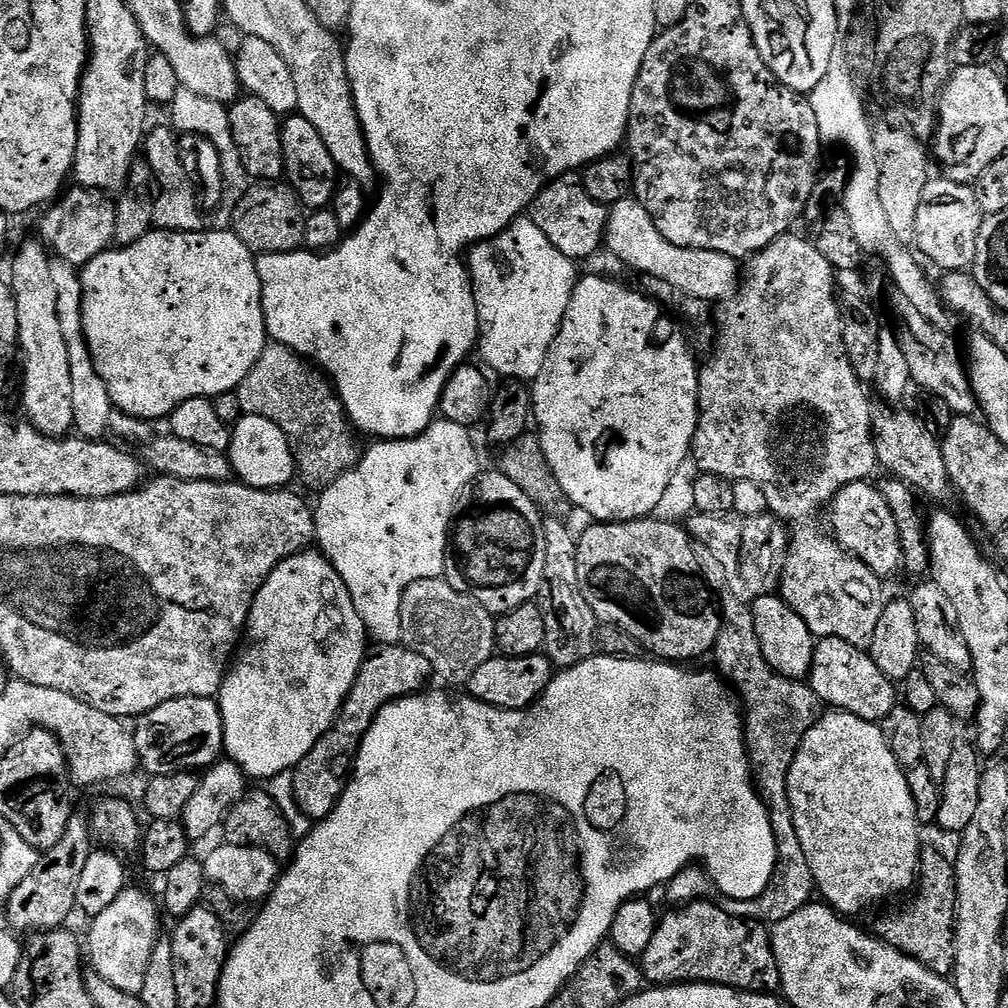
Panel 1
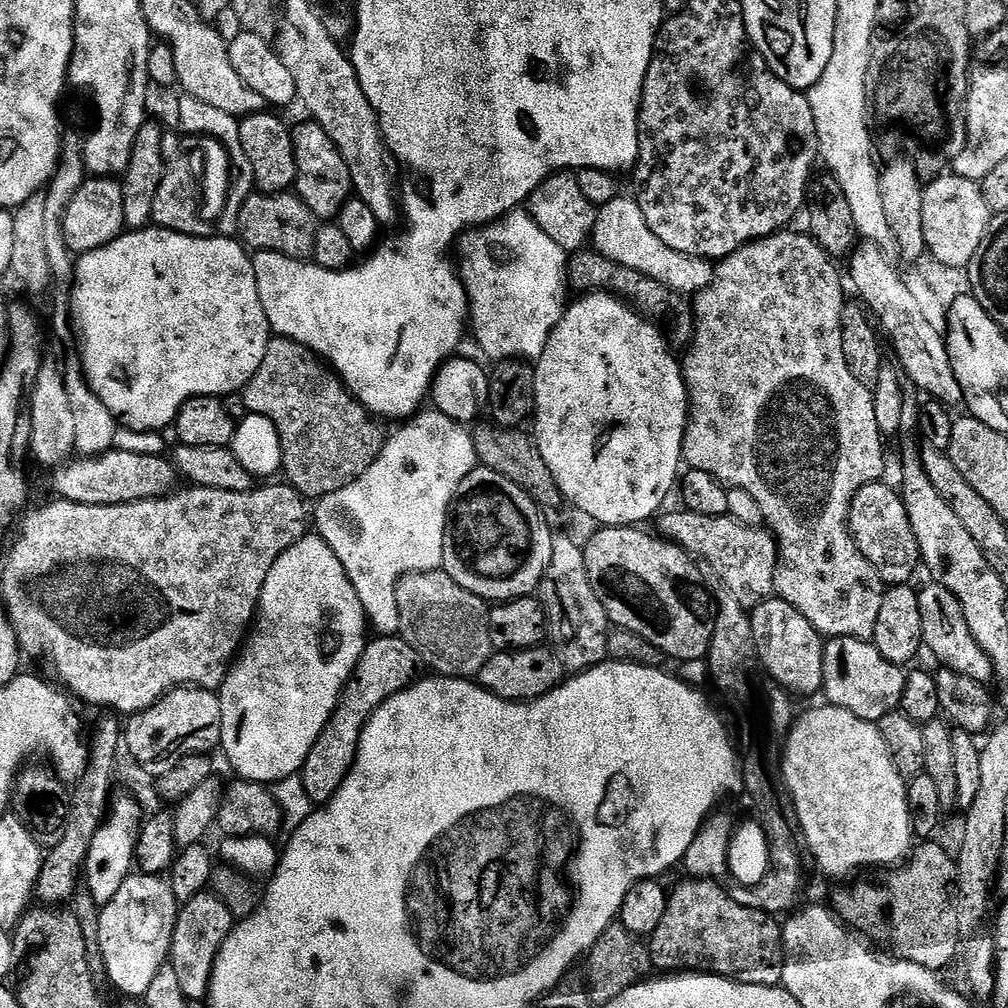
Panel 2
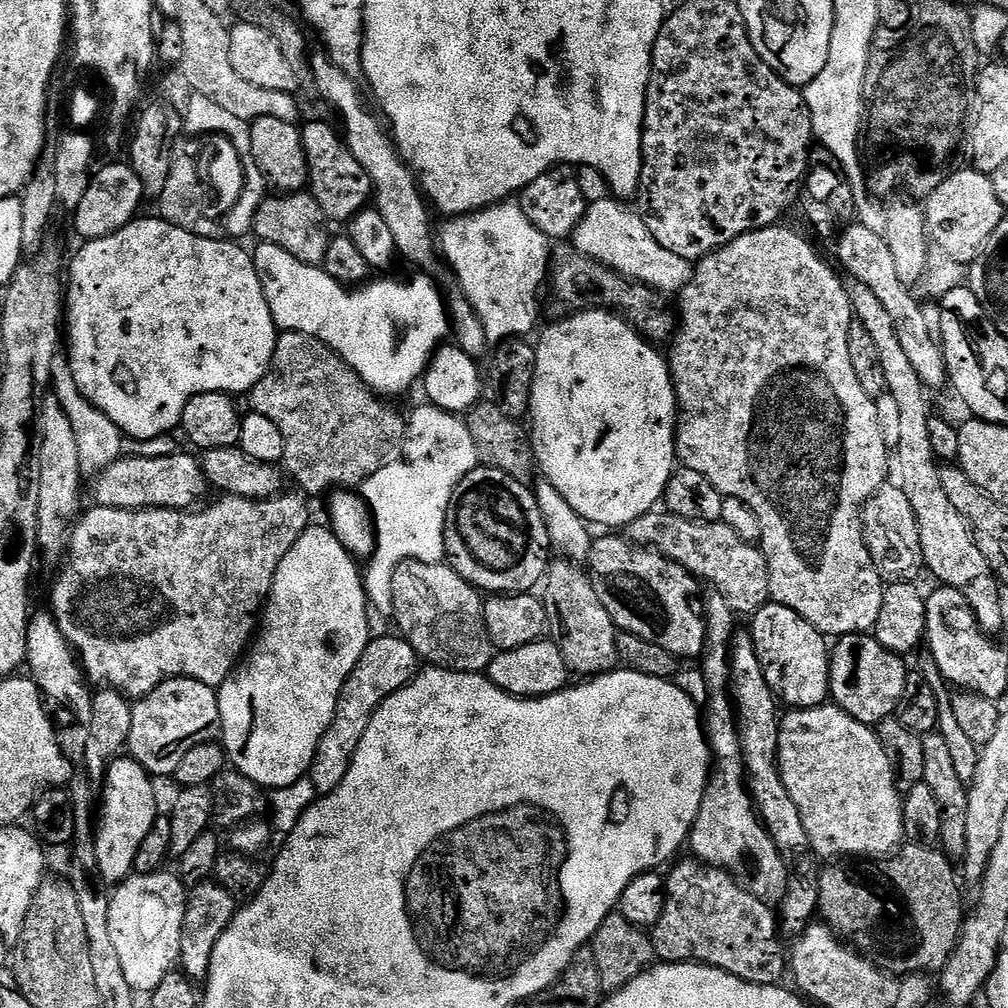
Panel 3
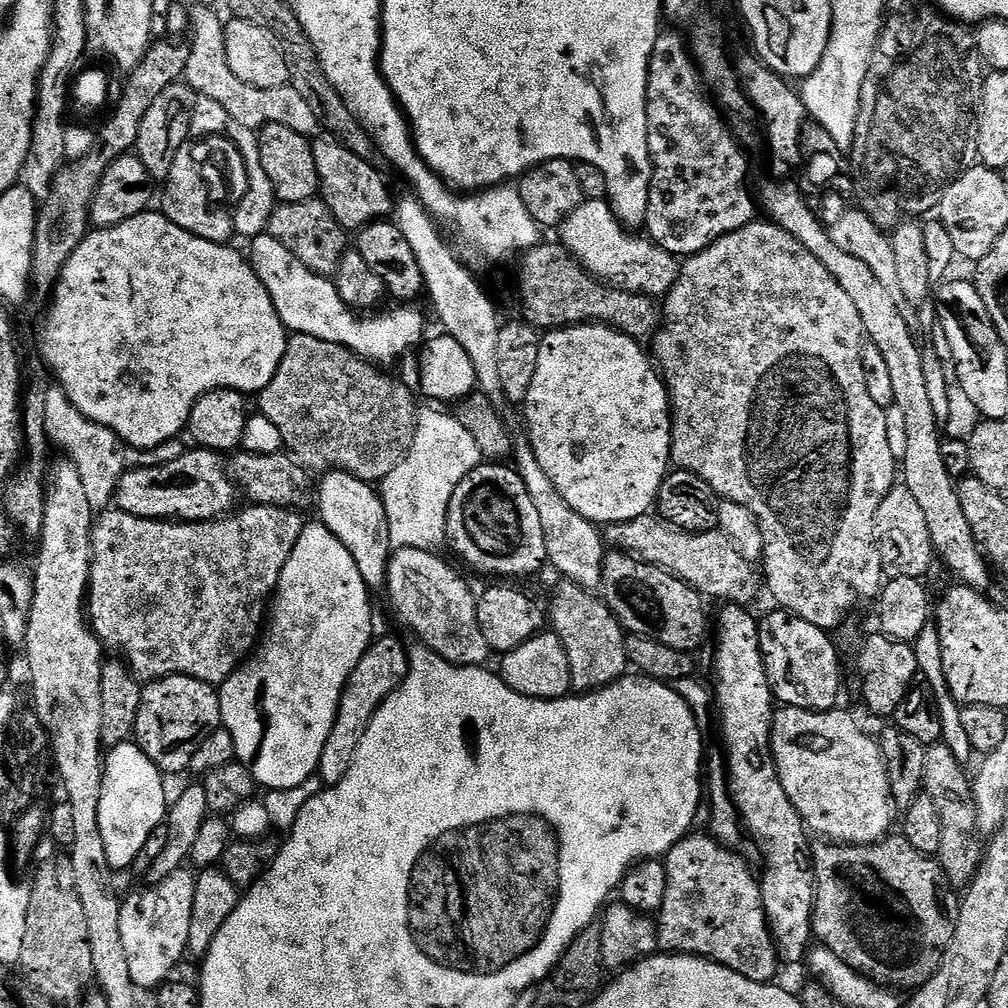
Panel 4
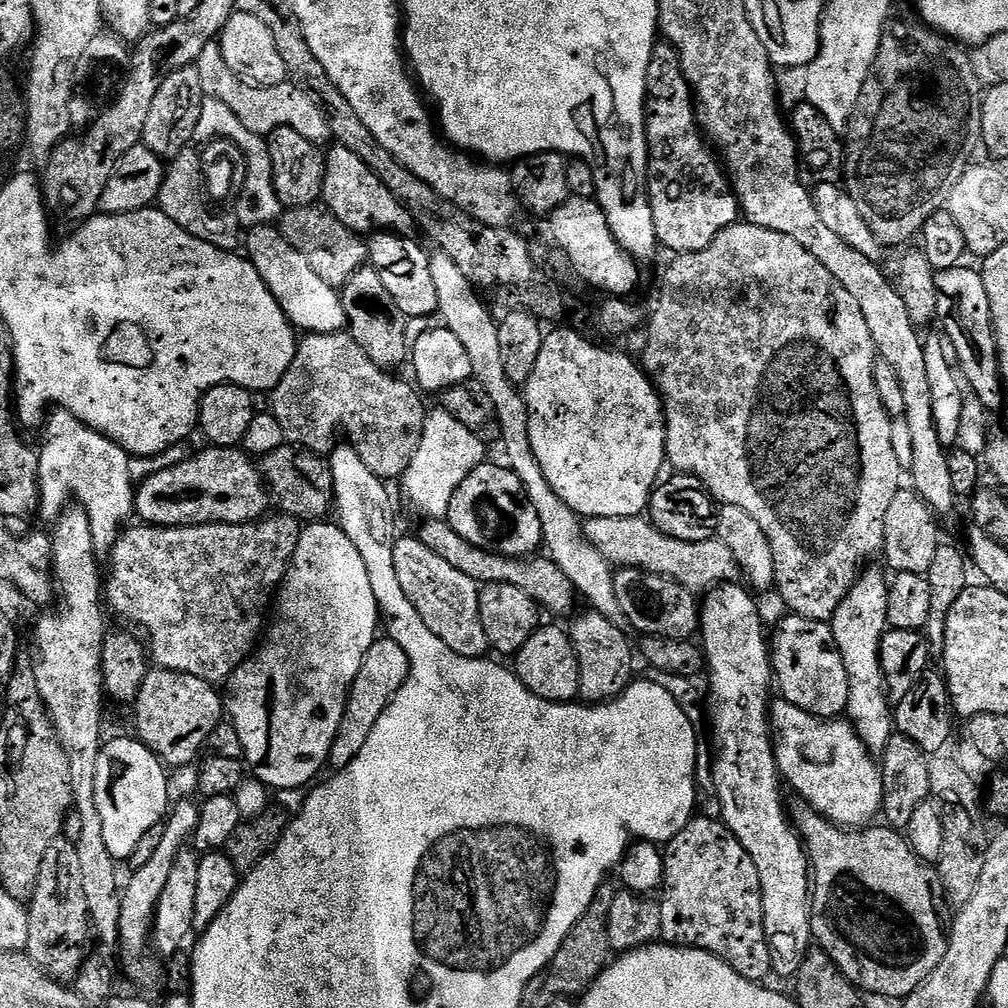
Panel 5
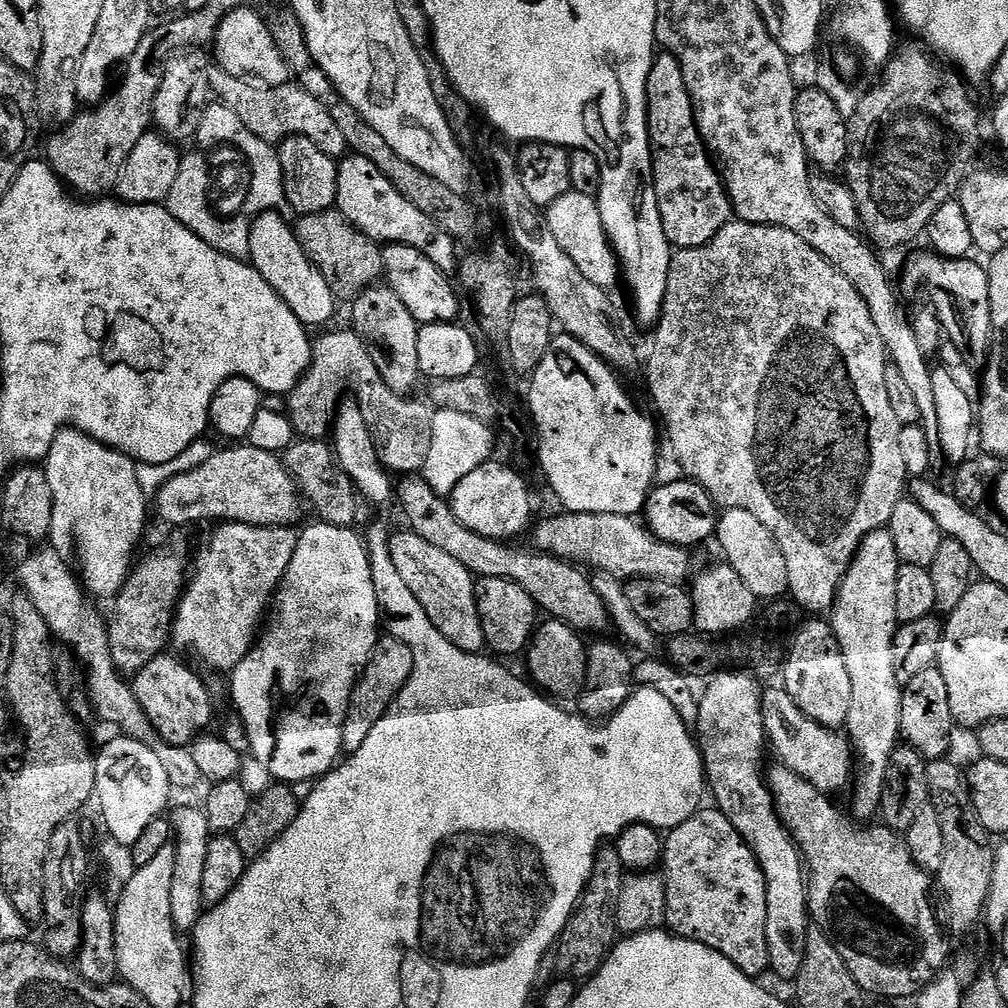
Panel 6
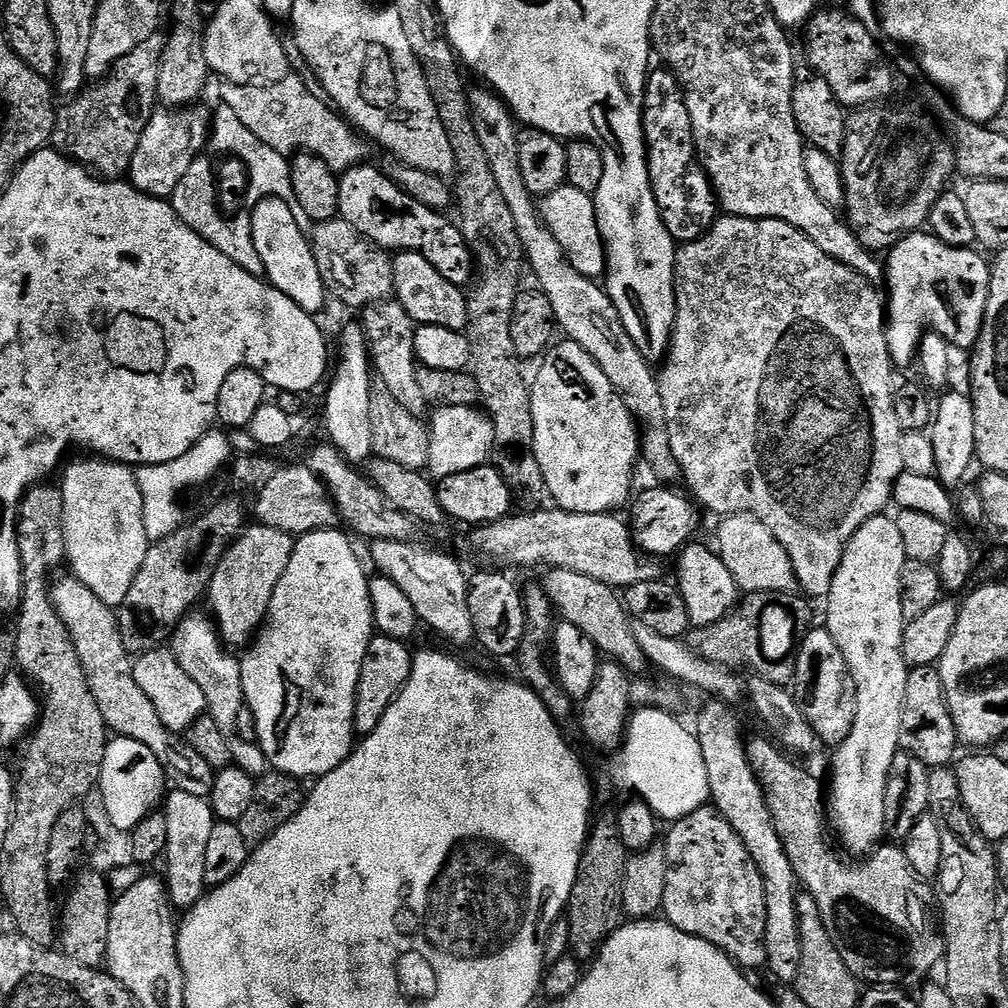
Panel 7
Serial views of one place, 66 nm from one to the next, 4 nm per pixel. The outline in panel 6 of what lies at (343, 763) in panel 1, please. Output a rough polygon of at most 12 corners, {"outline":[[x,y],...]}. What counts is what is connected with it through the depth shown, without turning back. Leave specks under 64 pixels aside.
{"outline":[[377,639],[350,698],[342,734],[357,752],[406,686],[414,658]]}

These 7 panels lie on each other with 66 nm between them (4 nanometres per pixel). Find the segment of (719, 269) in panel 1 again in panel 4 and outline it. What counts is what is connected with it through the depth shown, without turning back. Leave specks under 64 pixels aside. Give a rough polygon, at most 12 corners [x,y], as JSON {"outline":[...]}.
{"outline":[[604,200],[558,235],[591,276],[663,298],[681,261],[639,240]]}

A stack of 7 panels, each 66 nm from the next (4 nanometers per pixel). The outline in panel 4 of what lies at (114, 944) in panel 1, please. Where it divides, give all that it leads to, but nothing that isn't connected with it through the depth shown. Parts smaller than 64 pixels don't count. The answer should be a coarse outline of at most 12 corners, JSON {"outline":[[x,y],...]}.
{"outline":[[196,877],[120,905],[130,978],[156,990],[185,959]]}

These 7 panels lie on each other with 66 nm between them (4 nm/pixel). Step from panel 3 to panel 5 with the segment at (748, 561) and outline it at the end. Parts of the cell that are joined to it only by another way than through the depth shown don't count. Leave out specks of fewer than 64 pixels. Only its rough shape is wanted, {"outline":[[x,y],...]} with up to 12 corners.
{"outline":[[643,515],[590,516],[584,539],[616,570],[707,594],[742,576],[718,538],[682,542]]}

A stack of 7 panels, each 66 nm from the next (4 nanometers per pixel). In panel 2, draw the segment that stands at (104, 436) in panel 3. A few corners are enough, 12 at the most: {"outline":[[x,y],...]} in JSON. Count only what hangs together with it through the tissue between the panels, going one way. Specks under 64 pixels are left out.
{"outline":[[67,291],[52,304],[81,457],[113,451],[118,421],[80,365]]}

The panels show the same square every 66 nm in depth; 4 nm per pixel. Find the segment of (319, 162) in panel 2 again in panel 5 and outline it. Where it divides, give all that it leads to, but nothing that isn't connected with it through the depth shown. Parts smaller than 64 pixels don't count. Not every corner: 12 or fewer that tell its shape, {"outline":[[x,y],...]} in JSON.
{"outline":[[358,154],[324,157],[322,204],[357,234],[408,234],[412,215]]}

